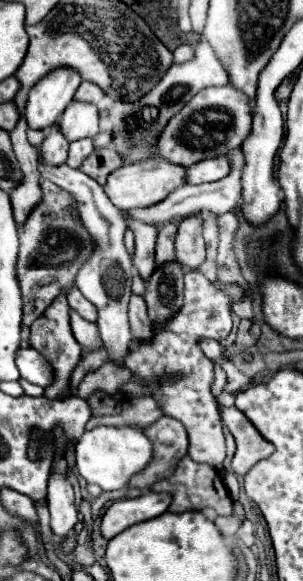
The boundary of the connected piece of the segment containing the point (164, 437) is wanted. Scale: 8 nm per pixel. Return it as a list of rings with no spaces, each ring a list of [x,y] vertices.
[[[170,416],[160,418],[156,424],[146,428],[144,432],[154,444],[154,460],[140,474],[132,476],[128,486],[148,492],[152,484],[172,476],[178,462],[188,452],[188,436],[186,436],[186,428],[182,426],[182,422]]]

